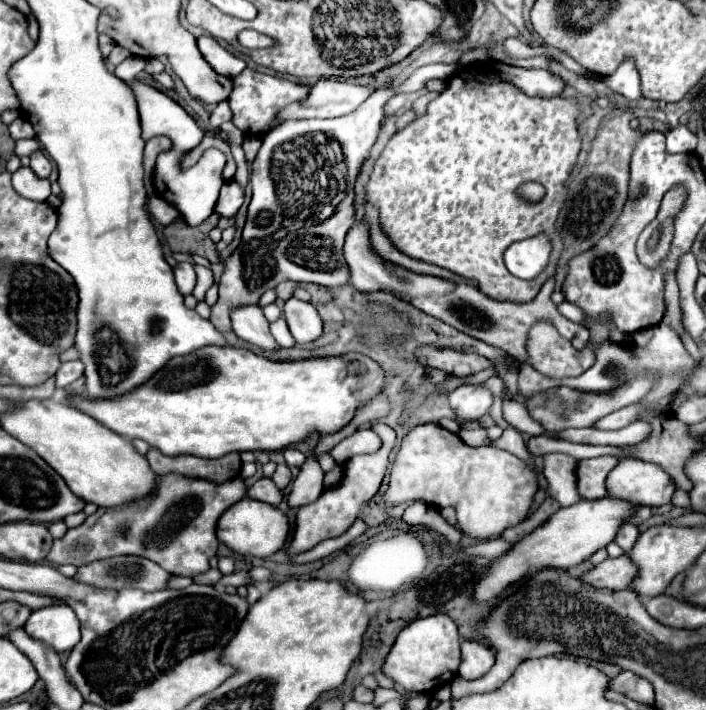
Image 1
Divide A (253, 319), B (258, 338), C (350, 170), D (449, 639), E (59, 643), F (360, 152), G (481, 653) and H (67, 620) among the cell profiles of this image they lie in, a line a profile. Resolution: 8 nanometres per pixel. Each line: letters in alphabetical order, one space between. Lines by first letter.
A B
C F
D
E H
G

